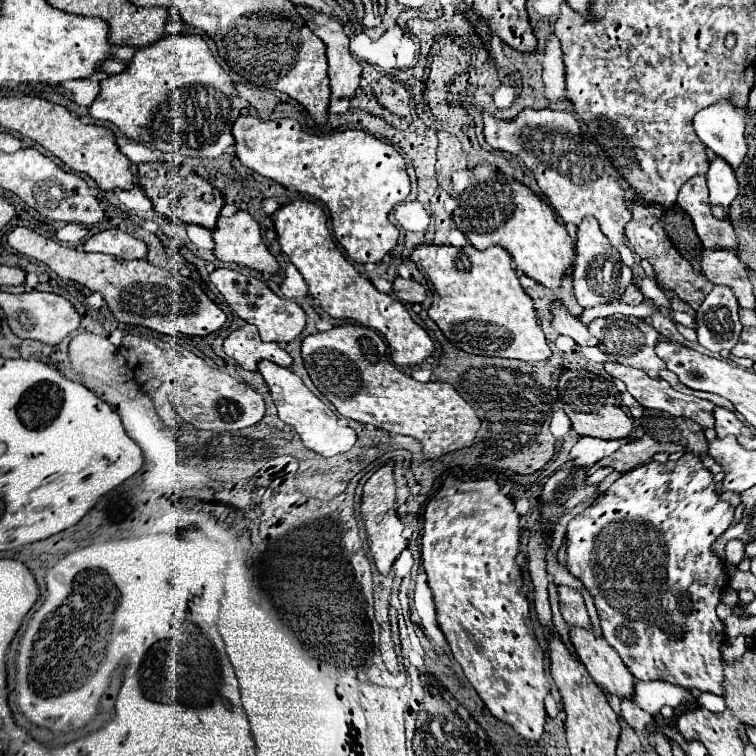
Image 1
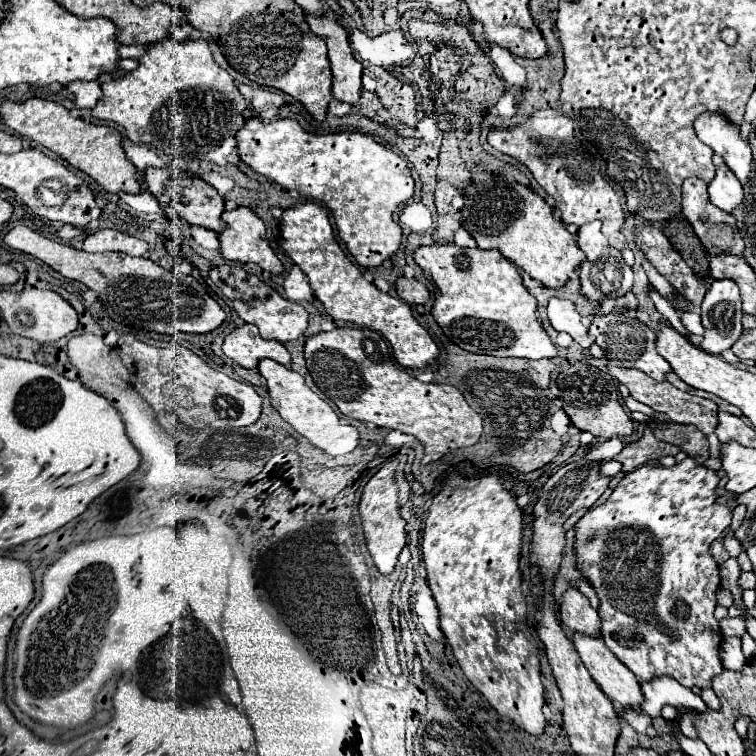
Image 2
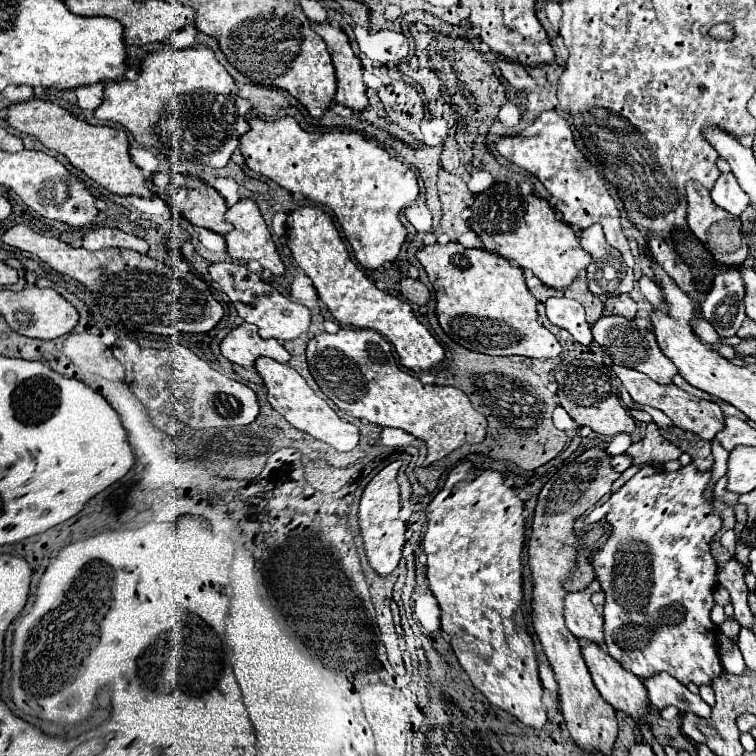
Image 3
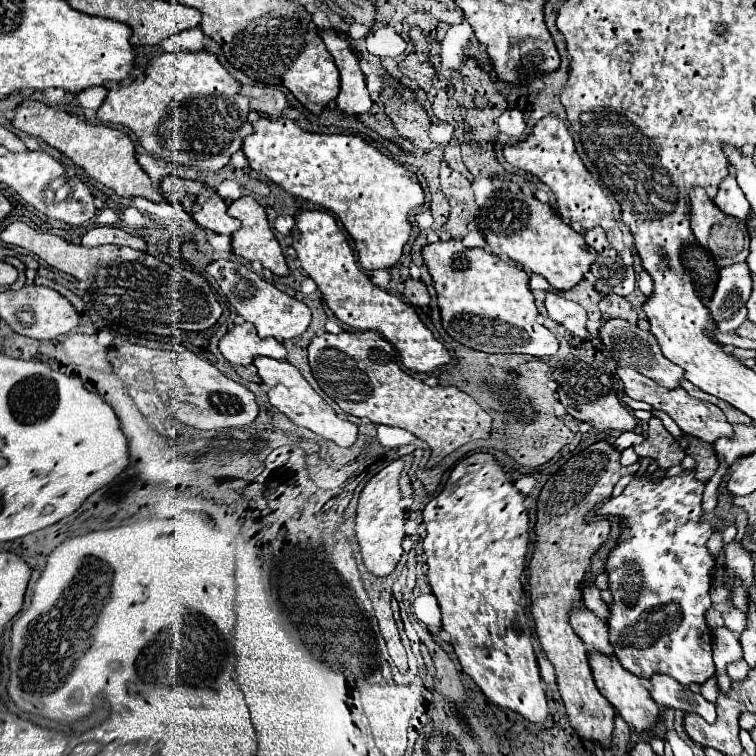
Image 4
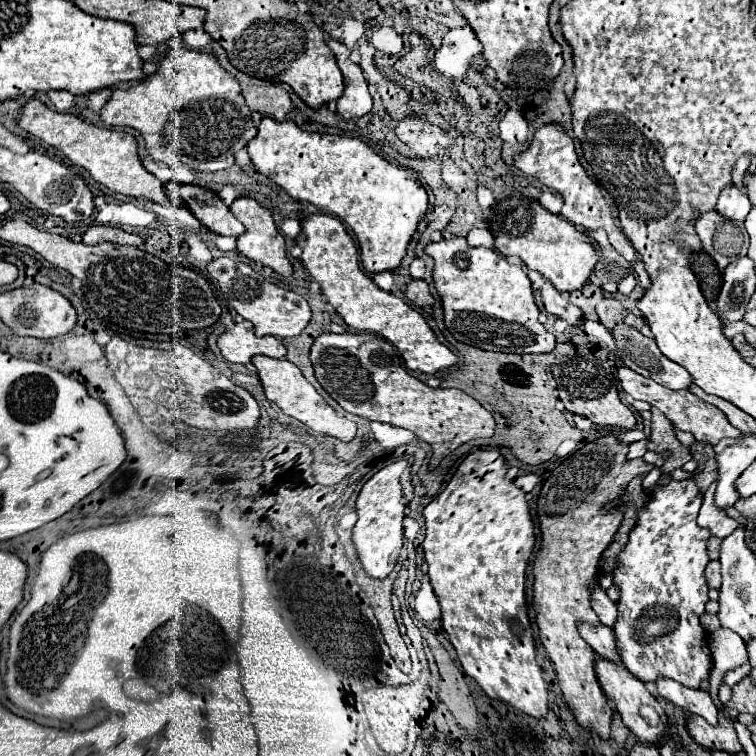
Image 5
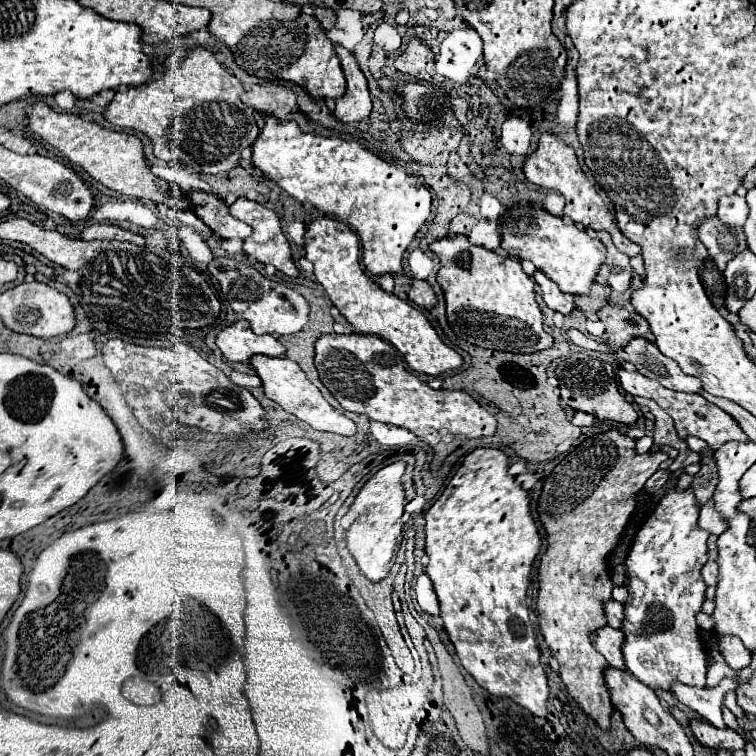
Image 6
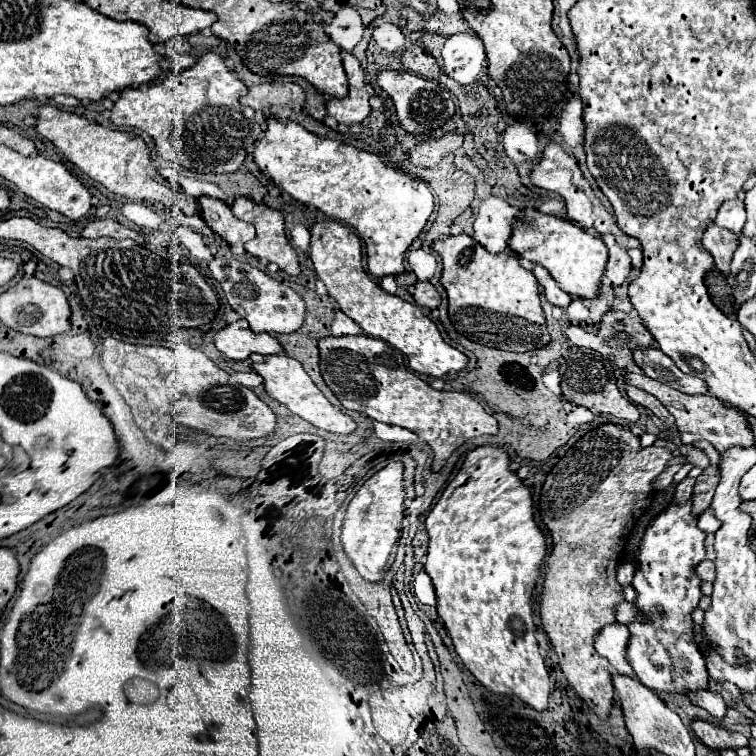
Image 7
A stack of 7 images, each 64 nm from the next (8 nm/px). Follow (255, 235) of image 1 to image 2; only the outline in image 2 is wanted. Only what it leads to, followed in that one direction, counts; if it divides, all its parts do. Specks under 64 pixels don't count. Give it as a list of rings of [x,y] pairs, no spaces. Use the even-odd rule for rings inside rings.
[[[238,206],[230,212],[224,212],[222,220],[228,224],[228,228],[220,232],[218,238],[222,246],[220,252],[226,260],[244,264],[256,262],[262,270],[268,270],[270,274],[284,272],[282,262],[270,248],[266,226],[254,210],[250,210],[248,206]]]

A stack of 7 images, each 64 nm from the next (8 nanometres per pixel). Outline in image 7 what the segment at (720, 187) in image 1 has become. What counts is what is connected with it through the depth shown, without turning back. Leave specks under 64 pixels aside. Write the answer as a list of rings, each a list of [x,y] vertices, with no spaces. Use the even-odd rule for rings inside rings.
[[[730,200],[724,202],[718,210],[718,216],[714,220],[718,226],[730,230],[734,236],[742,236],[742,228],[746,222],[746,210],[744,210],[744,202],[742,200]]]

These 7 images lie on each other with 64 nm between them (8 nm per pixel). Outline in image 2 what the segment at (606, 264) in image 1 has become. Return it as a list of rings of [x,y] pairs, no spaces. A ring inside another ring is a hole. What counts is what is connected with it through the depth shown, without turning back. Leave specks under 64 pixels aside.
[[[594,220],[590,224],[584,224],[578,230],[578,246],[582,252],[586,252],[586,262],[580,266],[580,280],[584,286],[584,296],[590,300],[604,300],[604,298],[618,298],[626,294],[632,288],[632,268],[624,264],[620,252],[608,244],[604,234],[600,232],[600,222]],[[590,278],[590,280],[588,280]]]

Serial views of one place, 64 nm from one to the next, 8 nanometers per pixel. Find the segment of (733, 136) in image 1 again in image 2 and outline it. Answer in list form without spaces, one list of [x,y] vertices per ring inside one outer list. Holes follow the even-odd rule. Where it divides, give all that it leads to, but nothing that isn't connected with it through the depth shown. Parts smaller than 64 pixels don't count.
[[[704,114],[694,124],[698,138],[708,144],[716,154],[720,154],[736,178],[746,186],[752,172],[752,150],[750,144],[740,138],[736,126],[728,124],[722,116]]]

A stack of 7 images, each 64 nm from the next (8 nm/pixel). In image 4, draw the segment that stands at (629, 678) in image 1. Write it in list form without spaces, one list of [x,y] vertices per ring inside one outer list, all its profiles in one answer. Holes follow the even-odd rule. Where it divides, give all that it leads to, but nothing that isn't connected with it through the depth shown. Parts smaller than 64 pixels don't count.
[[[590,652],[590,668],[594,672],[594,680],[596,680],[596,686],[598,686],[600,694],[606,696],[606,700],[620,712],[620,716],[624,718],[624,722],[630,728],[634,728],[638,734],[654,728],[654,724],[660,716],[660,708],[652,700],[650,692],[640,684],[638,676],[628,672],[618,660],[614,660],[610,656],[600,656],[598,652]]]

